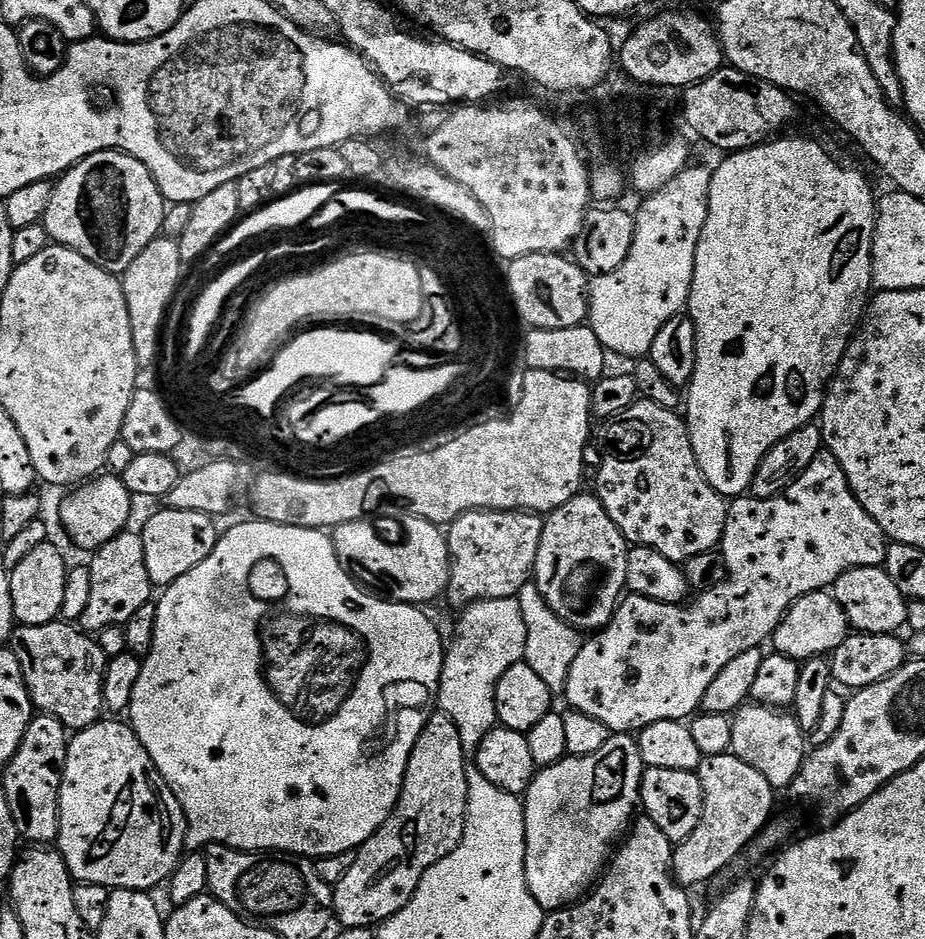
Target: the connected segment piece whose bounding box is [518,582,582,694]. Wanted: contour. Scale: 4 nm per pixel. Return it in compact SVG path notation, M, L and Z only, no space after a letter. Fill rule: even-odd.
M529 582L522 586L518 599L522 610L522 622L526 624L526 650L523 663L528 664L530 670L534 670L538 678L542 678L542 682L546 682L552 693L563 693L570 674L570 666L574 666L574 658L578 658L578 650L582 643L581 633L559 620L554 610L546 606L536 583Z

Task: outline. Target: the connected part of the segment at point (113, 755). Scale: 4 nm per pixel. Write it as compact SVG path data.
M101 719L99 724L77 732L69 739L66 766L64 767L62 786L60 787L60 833L56 835L55 843L58 845L60 856L66 862L68 872L72 875L73 881L82 884L97 884L109 890L125 888L126 890L134 890L135 892L148 892L149 890L153 890L152 888L158 887L160 883L161 887L171 877L176 865L182 859L182 853L185 851L184 840L186 844L184 810L182 805L176 801L176 797L166 787L164 781L161 780L160 771L156 769L154 762L150 758L150 754L142 746L140 739L136 737L136 732L132 729L131 723L124 722L124 724L119 724L116 720L119 719Z

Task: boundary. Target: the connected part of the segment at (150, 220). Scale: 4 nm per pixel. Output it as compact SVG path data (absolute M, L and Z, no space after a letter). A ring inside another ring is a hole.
M99 152L87 156L85 160L73 164L55 181L55 185L54 198L50 198L50 207L42 221L49 241L82 254L82 258L90 258L90 262L102 270L123 274L130 262L134 262L134 258L138 258L138 254L142 254L142 250L146 250L146 246L161 235L166 211L164 196L150 170L125 152Z

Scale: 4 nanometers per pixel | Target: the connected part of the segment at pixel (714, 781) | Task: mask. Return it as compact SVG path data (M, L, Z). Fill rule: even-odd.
M731 754L726 756L706 756L700 761L698 769L702 794L704 795L704 805L702 806L702 818L690 834L680 844L675 845L672 853L672 875L676 877L676 883L685 889L692 890L695 884L704 884L707 880L712 880L723 868L728 868L736 860L736 855L743 853L748 845L755 840L756 835L763 830L768 821L773 819L772 796L774 790L754 766L746 766L736 756Z

